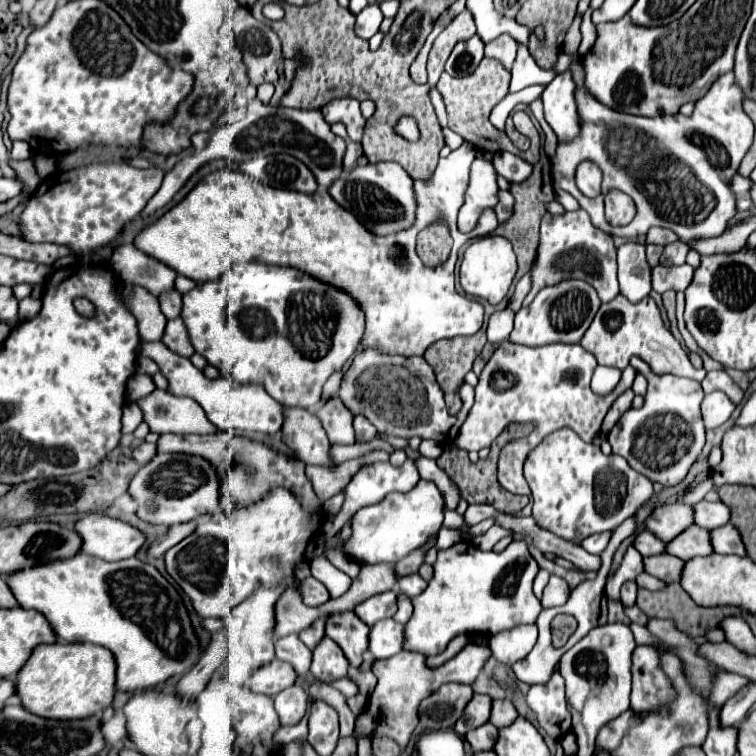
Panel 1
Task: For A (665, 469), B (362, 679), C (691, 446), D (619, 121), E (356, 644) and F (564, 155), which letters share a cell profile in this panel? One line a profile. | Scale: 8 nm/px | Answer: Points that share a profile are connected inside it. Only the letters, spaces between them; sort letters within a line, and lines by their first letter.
A C
B
D F
E

